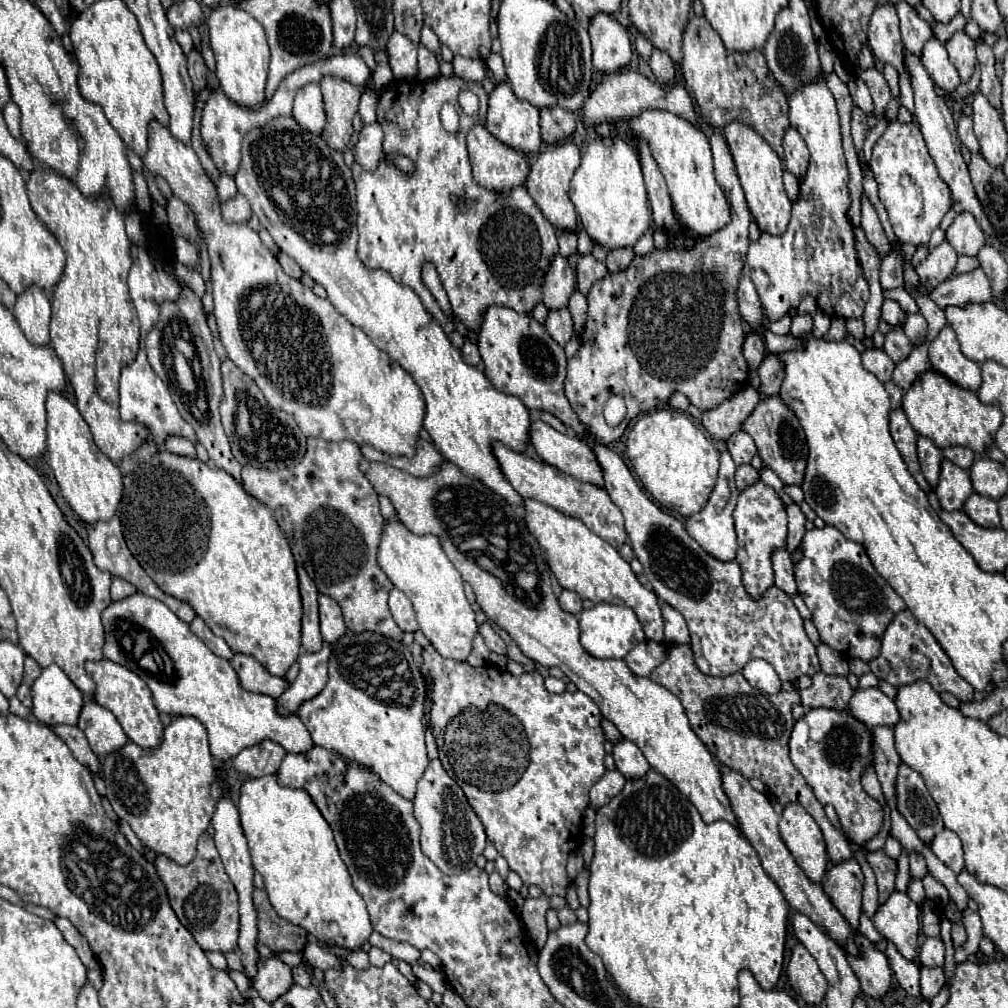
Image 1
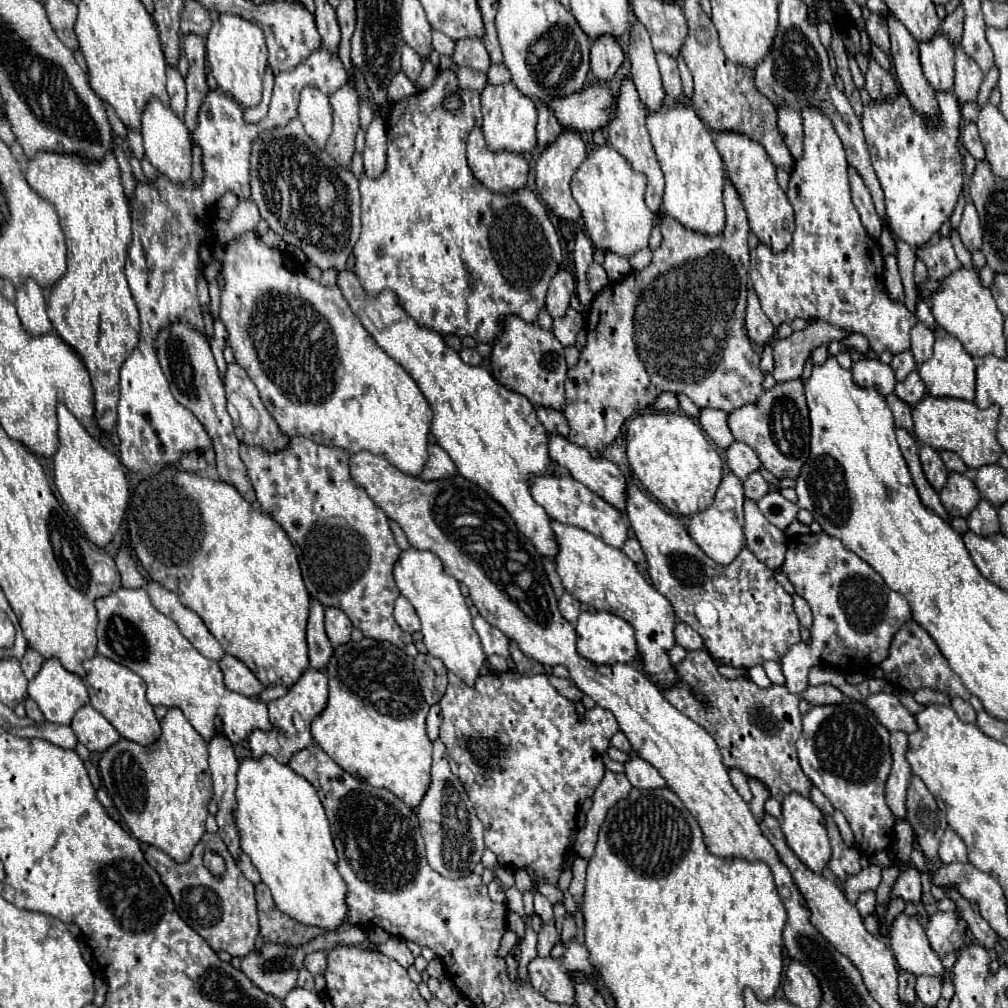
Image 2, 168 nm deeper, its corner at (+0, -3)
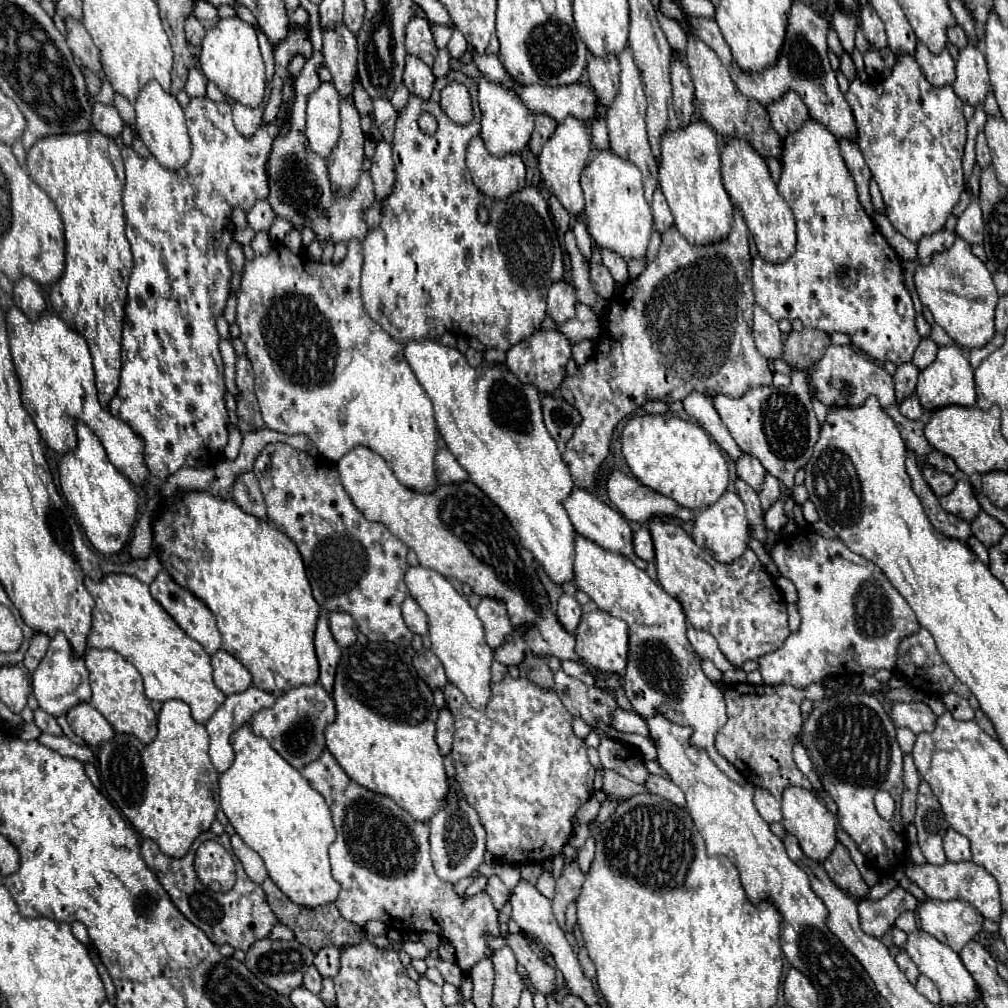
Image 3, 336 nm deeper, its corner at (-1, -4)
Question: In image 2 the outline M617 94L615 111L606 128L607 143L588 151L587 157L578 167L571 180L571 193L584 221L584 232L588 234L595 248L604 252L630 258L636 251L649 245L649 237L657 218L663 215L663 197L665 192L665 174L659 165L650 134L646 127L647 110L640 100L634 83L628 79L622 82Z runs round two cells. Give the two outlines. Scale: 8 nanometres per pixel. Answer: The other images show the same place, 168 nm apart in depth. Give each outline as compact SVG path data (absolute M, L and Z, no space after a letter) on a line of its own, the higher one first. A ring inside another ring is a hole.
M630 79L624 80L619 90L615 111L613 116L611 116L609 126L606 128L607 142L622 154L622 157L632 165L635 171L644 173L645 178L647 178L647 188L645 191L646 206L658 218L663 215L665 174L659 165L652 140L650 140L650 134L646 127L647 110L642 100L640 100L634 83Z
M608 142L588 151L587 157L578 167L571 180L571 193L584 221L584 232L595 248L604 252L630 258L636 251L649 245L649 237L657 218L646 206L647 178L632 168L622 154Z

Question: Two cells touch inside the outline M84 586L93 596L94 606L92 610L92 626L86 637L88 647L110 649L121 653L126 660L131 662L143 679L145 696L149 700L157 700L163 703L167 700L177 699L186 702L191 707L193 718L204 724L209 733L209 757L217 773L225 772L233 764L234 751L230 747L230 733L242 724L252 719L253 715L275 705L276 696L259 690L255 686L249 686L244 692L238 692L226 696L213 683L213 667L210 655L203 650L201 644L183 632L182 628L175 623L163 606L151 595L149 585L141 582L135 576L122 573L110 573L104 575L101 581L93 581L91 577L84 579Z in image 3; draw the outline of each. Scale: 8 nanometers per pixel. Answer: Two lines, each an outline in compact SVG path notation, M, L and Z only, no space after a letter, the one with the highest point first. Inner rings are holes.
M110 573L104 575L101 581L86 577L84 586L94 599L87 646L121 653L141 674L145 696L149 700L159 703L183 700L191 707L191 715L197 722L207 722L226 699L226 695L213 683L210 655L199 642L187 636L153 598L149 585L129 574Z
M249 686L244 692L226 696L223 704L204 723L209 733L209 757L217 773L225 772L233 764L234 751L230 747L230 733L252 719L253 715L275 705L276 696Z

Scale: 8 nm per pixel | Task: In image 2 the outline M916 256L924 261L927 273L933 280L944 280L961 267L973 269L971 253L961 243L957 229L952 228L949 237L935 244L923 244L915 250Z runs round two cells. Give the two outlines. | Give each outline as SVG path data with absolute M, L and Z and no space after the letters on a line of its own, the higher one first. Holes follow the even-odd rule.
M952 228L950 231L949 239L952 243L952 246L954 247L956 257L958 257L962 267L964 267L964 269L973 269L971 253L969 253L964 247L964 244L961 243L957 229Z
M949 237L941 238L935 244L923 244L915 253L924 261L928 276L933 280L944 280L962 267Z

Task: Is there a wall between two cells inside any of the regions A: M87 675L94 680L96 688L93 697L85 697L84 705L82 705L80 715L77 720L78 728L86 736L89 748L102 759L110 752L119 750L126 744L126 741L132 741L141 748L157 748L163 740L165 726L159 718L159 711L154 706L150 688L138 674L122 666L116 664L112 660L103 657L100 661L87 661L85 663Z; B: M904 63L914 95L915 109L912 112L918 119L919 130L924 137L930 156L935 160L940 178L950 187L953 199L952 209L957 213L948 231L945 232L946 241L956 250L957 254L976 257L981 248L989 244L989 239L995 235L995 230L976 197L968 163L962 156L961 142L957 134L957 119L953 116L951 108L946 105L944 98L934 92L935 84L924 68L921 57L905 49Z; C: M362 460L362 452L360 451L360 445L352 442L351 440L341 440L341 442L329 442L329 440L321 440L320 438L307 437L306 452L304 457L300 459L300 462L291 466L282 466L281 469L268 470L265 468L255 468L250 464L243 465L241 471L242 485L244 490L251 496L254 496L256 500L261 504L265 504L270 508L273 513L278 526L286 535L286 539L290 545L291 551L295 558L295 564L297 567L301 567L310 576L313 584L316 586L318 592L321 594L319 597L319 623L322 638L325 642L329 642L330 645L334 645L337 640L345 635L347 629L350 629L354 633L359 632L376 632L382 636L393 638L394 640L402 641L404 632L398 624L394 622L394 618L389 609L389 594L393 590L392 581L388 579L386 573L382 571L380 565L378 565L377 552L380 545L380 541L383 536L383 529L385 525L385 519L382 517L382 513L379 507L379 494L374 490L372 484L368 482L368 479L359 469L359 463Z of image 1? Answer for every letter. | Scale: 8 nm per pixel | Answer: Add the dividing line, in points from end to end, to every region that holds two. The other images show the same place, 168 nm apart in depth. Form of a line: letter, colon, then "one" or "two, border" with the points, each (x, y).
A: two, border (93, 697), (97, 703), (105, 707), (115, 717), (128, 740)
B: two, border (957, 213), (964, 210), (969, 211), (975, 217), (988, 239)
C: two, border (321, 595), (329, 595), (339, 606), (347, 628)

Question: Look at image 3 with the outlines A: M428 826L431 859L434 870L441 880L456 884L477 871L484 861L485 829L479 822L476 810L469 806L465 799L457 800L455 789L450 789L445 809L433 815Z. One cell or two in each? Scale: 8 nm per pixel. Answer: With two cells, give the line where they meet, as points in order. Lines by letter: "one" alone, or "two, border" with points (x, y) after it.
A: one

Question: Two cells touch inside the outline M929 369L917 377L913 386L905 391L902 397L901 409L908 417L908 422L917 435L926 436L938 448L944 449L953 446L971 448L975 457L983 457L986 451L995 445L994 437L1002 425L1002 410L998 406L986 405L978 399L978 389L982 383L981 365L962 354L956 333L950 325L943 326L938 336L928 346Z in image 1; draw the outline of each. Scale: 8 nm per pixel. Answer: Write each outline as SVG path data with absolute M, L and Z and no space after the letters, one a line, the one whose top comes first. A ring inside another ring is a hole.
M950 325L943 326L928 346L929 369L941 373L959 388L978 392L982 383L981 365L962 354L956 333Z
M927 369L905 391L901 409L917 435L926 436L941 449L953 446L971 448L976 458L985 456L986 451L995 445L994 437L1003 419L998 406L983 404L977 393L959 388L935 369Z

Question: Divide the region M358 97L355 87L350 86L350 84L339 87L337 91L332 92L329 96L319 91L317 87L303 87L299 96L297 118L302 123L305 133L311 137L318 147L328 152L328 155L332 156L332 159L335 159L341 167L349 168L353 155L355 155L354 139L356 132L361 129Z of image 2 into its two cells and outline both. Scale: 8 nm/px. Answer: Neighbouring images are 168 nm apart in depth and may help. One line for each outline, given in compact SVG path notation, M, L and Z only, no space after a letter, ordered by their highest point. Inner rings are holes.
M350 84L339 87L329 95L333 129L323 150L341 167L349 168L355 155L354 139L356 132L361 129L358 97L355 87Z
M303 87L299 96L297 118L302 123L305 133L318 145L324 148L332 134L333 111L329 96L317 87Z

